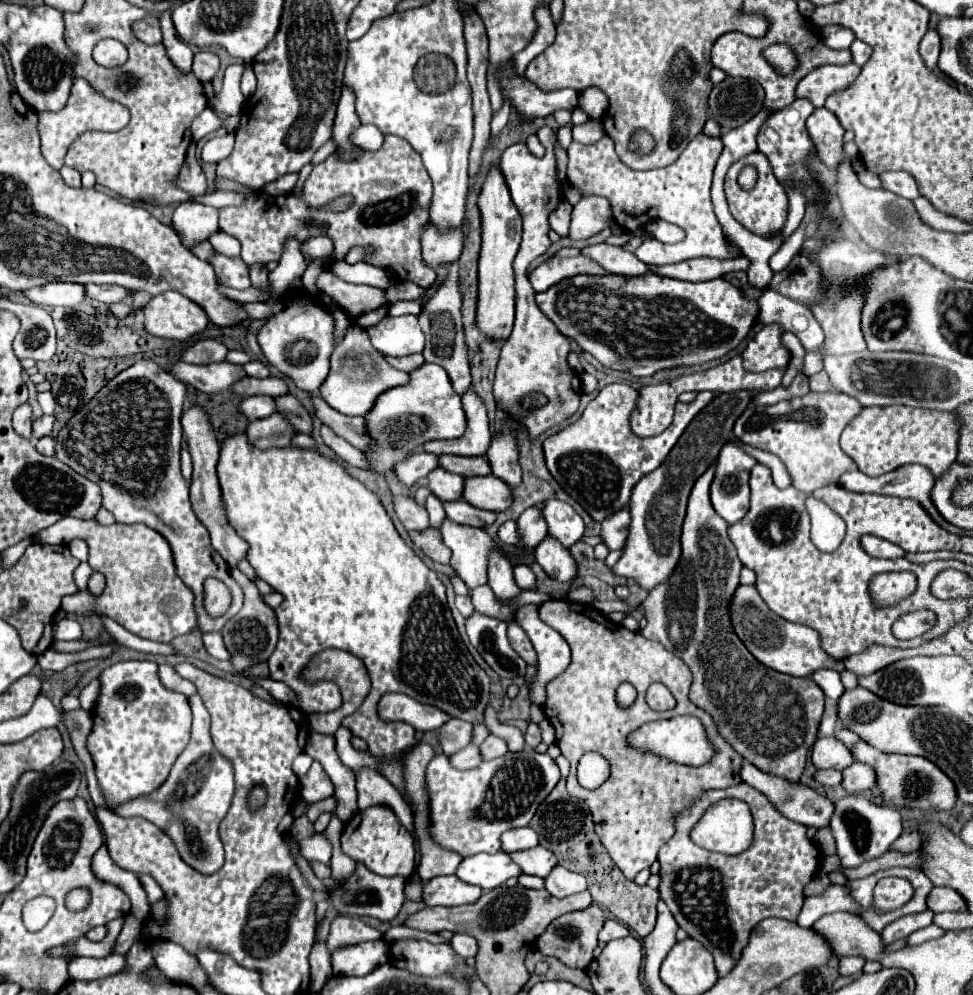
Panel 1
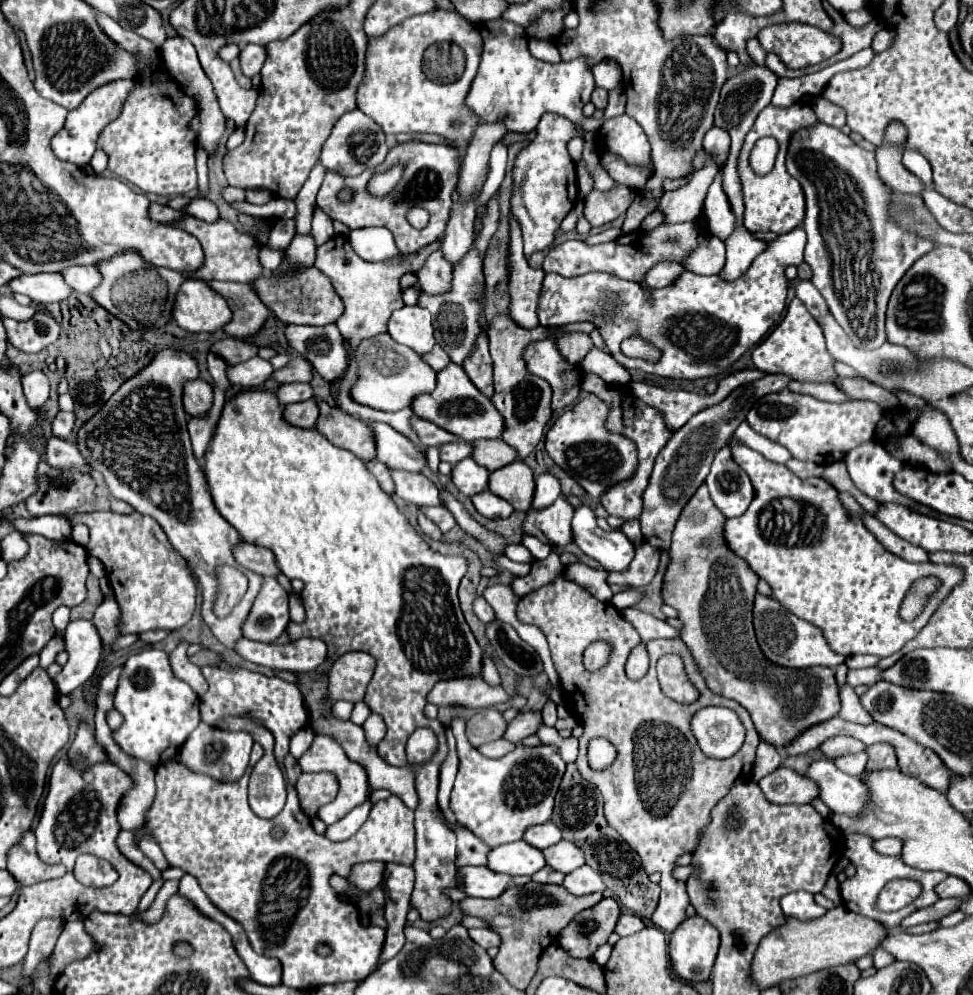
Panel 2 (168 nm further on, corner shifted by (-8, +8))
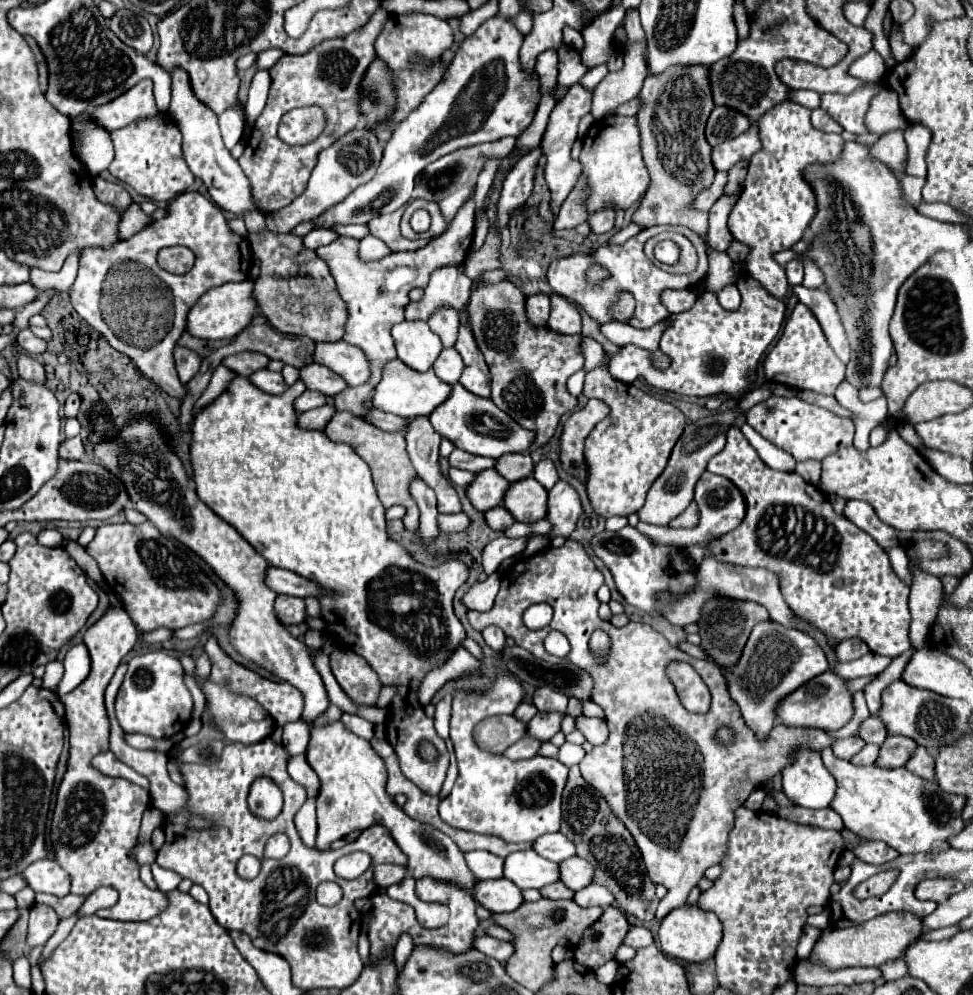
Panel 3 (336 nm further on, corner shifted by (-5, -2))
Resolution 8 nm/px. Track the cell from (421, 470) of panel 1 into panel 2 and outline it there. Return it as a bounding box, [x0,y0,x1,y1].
[439,440,471,464]

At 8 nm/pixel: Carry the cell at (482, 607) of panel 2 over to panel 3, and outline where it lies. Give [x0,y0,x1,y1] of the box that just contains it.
[482,626,506,652]

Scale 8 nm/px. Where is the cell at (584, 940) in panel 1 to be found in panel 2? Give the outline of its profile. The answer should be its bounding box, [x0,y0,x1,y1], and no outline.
[559,896,619,958]

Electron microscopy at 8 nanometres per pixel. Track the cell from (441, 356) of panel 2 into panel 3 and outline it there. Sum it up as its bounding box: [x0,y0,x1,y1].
[434,348,464,384]

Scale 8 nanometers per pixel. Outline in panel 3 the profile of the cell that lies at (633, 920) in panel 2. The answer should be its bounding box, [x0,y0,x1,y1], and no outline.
[624,926,654,948]

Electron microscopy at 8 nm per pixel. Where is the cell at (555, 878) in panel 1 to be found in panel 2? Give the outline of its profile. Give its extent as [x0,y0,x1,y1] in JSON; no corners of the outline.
[563,864,605,894]

